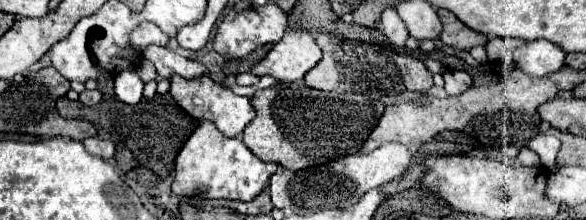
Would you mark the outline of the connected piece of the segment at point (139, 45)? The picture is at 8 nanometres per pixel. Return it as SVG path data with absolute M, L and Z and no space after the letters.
M144 21L132 31L130 35L130 45L136 49L136 51L144 51L148 45L162 45L166 47L170 41L170 37L166 37L166 33L162 33L160 28L154 23Z

